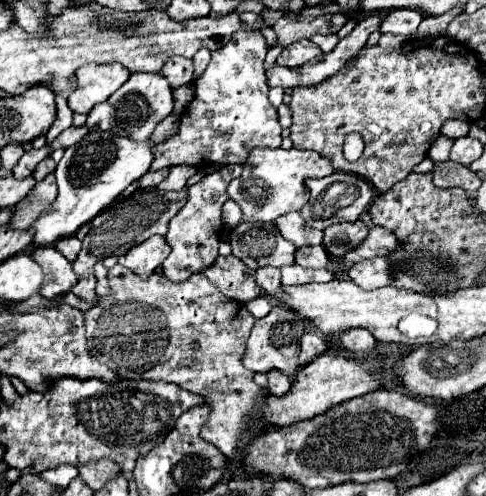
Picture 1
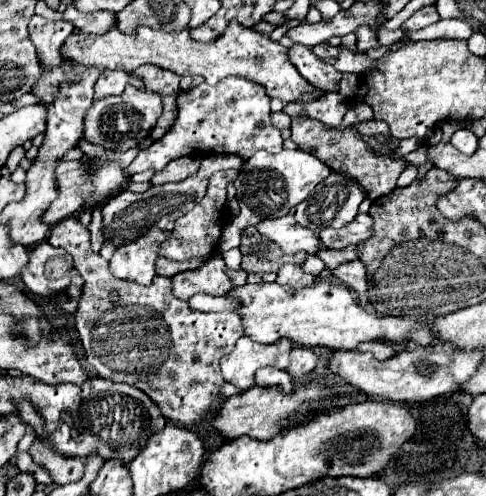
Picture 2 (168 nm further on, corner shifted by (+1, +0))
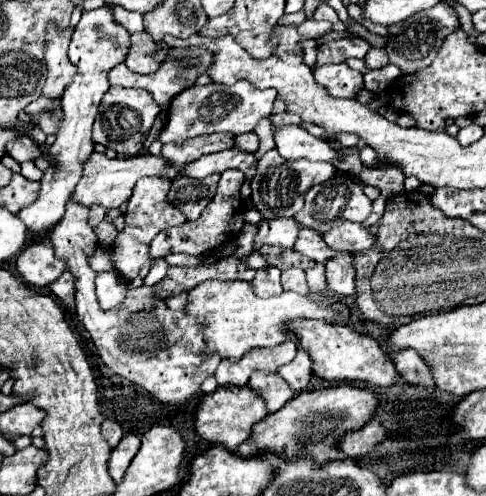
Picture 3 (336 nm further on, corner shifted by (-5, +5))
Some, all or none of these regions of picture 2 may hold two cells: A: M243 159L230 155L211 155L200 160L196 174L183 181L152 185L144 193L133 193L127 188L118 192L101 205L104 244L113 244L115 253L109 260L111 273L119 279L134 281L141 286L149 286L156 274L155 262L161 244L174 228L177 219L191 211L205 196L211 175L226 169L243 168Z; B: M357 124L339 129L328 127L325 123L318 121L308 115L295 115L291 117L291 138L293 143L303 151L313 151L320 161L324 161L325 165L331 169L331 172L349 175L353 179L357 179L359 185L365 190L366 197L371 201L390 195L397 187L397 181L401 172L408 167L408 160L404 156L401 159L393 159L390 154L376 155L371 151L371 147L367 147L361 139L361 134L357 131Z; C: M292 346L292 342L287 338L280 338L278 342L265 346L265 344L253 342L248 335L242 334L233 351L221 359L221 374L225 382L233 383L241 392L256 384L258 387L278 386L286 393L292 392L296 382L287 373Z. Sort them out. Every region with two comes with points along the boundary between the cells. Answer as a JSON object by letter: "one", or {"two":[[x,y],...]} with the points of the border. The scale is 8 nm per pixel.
{"A":{"two":[[167,233],[156,227],[150,227],[137,238],[125,241],[116,247]]},"B":"one","C":{"two":[[286,370],[272,365],[262,366],[254,374],[256,383]]}}

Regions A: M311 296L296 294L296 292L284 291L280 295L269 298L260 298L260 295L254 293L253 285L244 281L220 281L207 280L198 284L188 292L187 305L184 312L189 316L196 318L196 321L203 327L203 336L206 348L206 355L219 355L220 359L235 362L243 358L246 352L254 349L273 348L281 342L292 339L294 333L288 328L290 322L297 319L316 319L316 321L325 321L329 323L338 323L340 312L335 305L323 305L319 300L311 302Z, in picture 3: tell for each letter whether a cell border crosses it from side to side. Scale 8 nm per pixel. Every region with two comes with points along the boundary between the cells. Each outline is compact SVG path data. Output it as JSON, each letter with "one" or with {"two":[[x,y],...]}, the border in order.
{"A":"one"}

